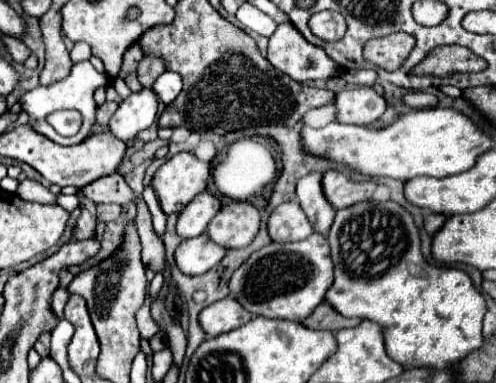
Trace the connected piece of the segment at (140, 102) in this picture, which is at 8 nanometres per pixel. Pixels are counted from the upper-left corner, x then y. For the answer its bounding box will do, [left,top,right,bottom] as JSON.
[110,87,158,139]

